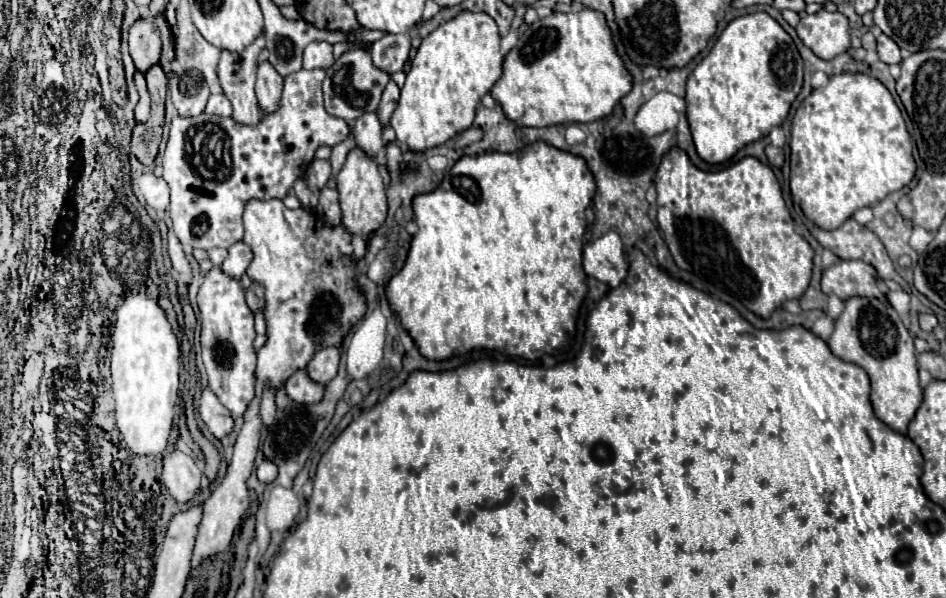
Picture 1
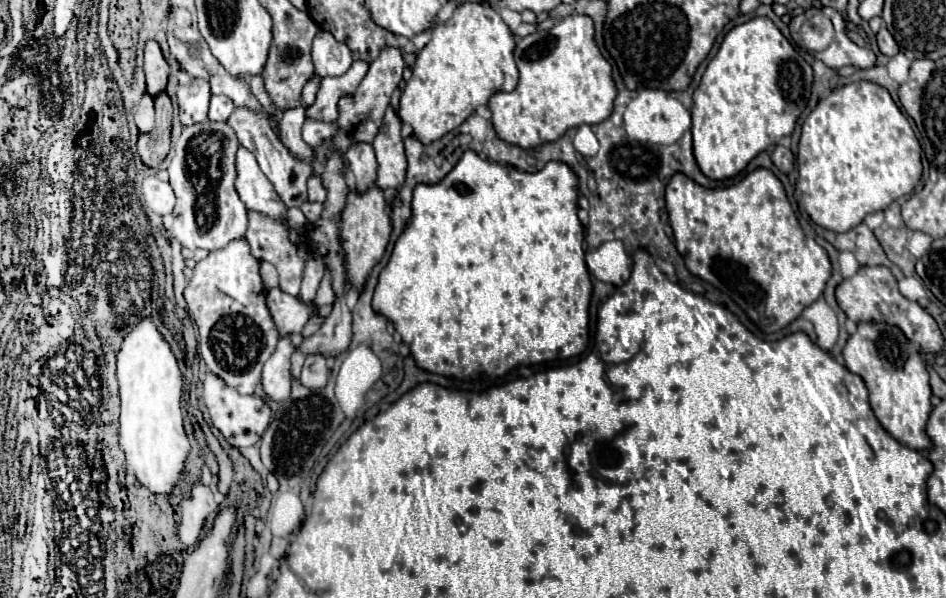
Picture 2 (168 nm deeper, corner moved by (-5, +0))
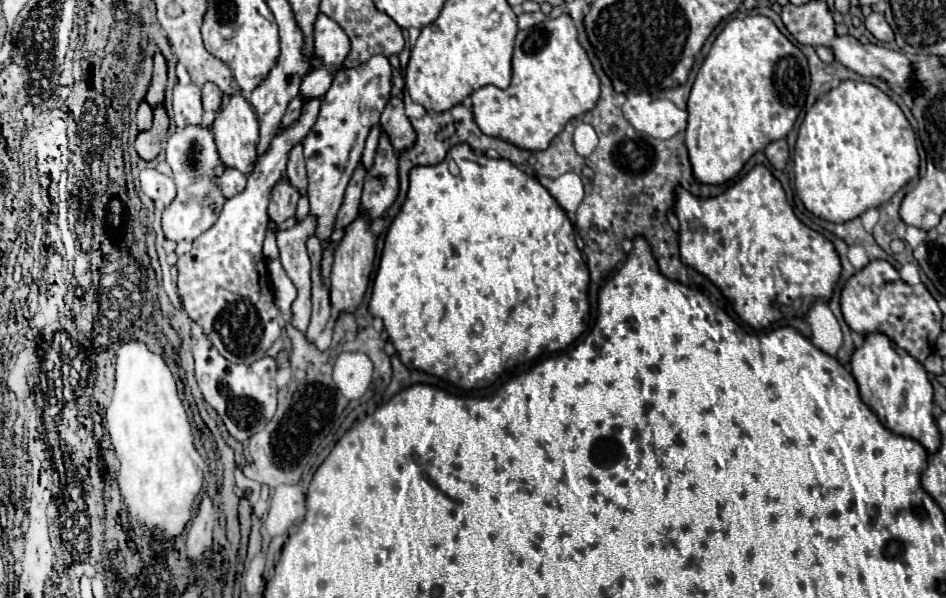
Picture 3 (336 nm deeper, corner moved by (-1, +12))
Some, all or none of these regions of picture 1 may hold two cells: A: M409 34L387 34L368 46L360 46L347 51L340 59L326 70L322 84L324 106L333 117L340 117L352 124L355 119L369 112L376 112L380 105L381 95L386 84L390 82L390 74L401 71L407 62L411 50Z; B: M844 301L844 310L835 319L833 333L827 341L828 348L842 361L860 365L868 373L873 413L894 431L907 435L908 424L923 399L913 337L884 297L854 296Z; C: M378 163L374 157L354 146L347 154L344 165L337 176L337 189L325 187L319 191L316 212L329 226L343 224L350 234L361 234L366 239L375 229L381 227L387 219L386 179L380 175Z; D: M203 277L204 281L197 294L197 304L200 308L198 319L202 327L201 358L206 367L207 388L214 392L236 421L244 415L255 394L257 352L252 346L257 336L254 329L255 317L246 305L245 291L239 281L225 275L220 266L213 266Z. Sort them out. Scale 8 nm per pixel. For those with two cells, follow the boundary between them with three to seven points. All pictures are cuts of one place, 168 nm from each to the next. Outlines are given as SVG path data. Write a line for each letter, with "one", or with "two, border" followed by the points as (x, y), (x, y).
A: two, border (368, 46), (372, 61), (389, 74)
B: one
C: two, border (337, 189), (339, 207), (341, 209), (341, 223)
D: one

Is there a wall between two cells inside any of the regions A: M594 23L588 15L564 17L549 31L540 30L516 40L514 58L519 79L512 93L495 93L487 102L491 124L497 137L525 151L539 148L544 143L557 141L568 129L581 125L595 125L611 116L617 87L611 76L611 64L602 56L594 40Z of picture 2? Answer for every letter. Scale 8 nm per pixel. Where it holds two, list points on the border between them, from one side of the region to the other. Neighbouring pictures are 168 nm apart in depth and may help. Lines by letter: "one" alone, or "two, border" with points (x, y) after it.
A: one

